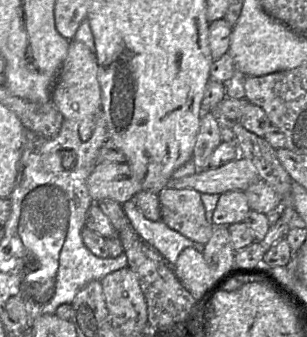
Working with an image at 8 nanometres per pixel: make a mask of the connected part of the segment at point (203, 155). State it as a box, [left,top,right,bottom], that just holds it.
[191,112,223,171]

